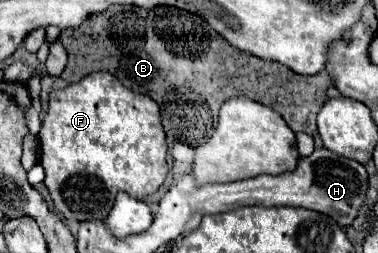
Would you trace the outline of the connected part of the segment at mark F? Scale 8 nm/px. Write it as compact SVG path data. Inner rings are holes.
M93 72L89 76L85 76L83 80L69 84L63 90L53 90L49 94L49 110L45 120L41 122L41 132L39 132L39 146L41 146L41 166L45 168L45 186L49 188L49 194L53 198L53 204L57 208L59 214L65 216L67 222L79 222L79 220L105 220L113 202L115 202L115 194L119 190L127 192L133 198L145 198L153 192L159 190L159 186L163 184L165 176L167 176L167 142L165 142L165 132L161 126L161 114L159 114L159 104L153 102L149 96L145 94L135 94L133 90L125 88L117 78L113 78L109 72Z

